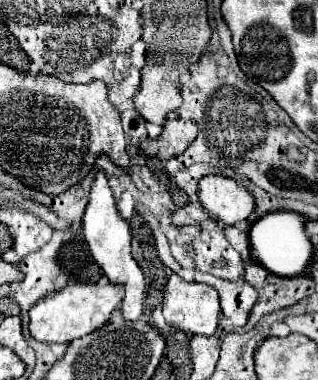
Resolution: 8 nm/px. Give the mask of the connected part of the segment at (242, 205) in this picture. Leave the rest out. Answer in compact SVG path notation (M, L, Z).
M209 174L199 180L199 200L203 208L223 224L237 224L247 220L255 208L253 196L233 178Z

